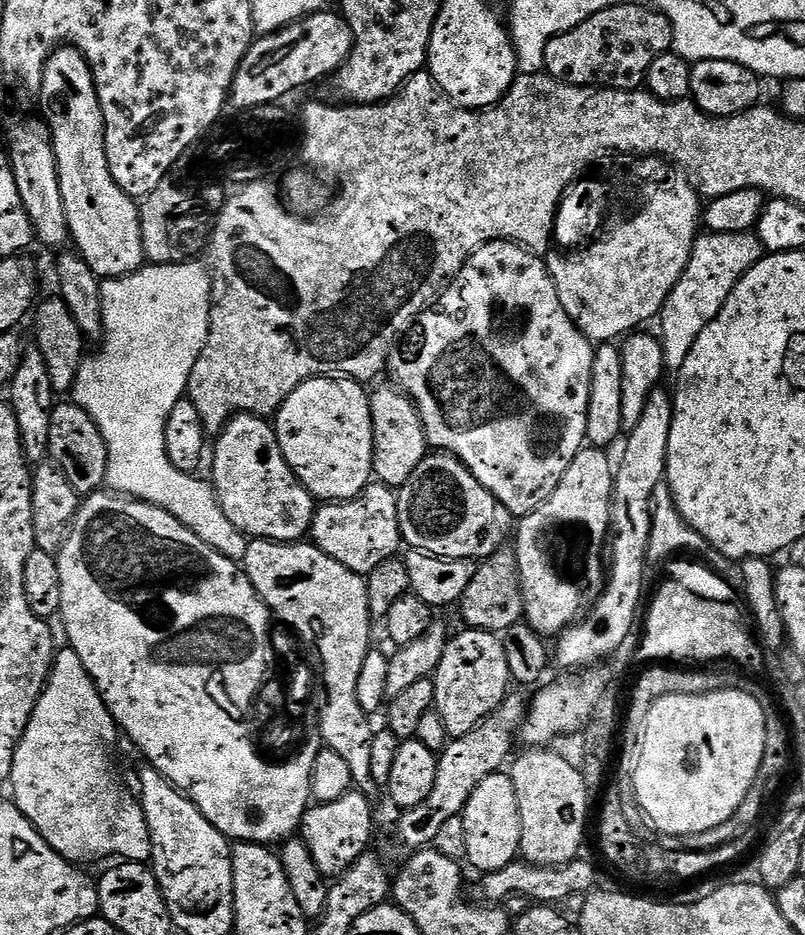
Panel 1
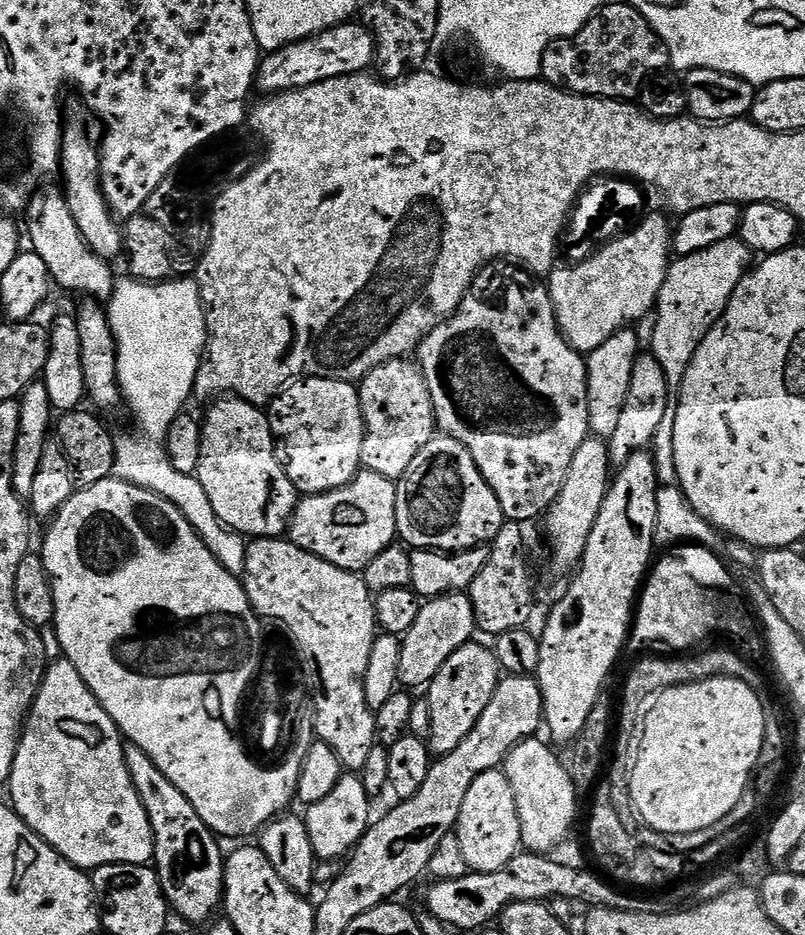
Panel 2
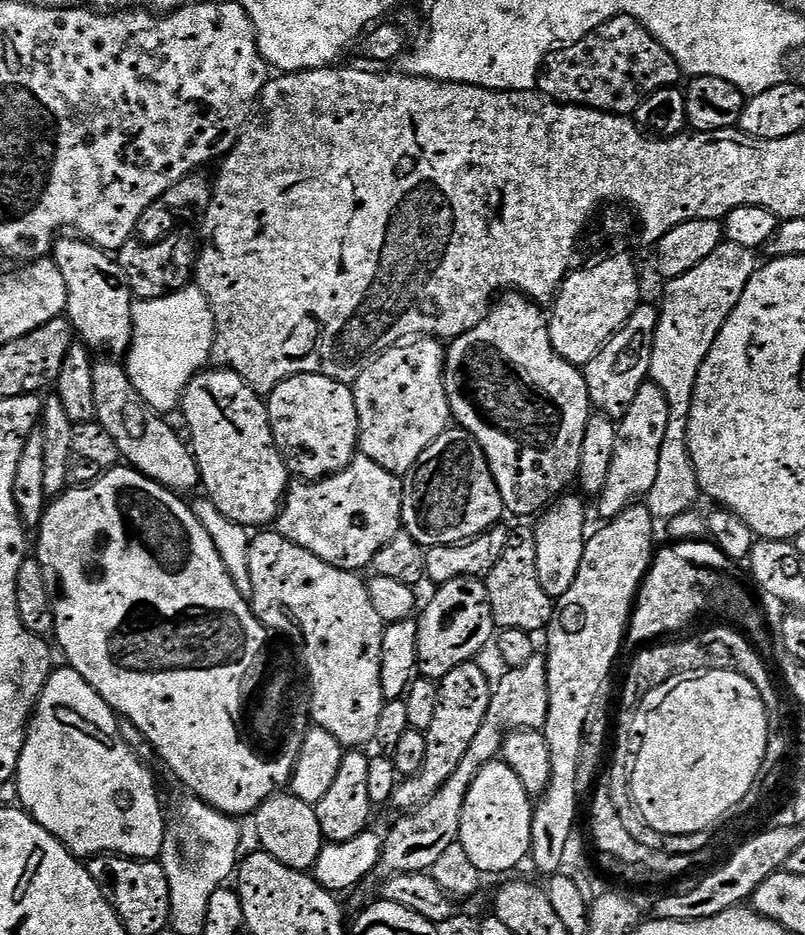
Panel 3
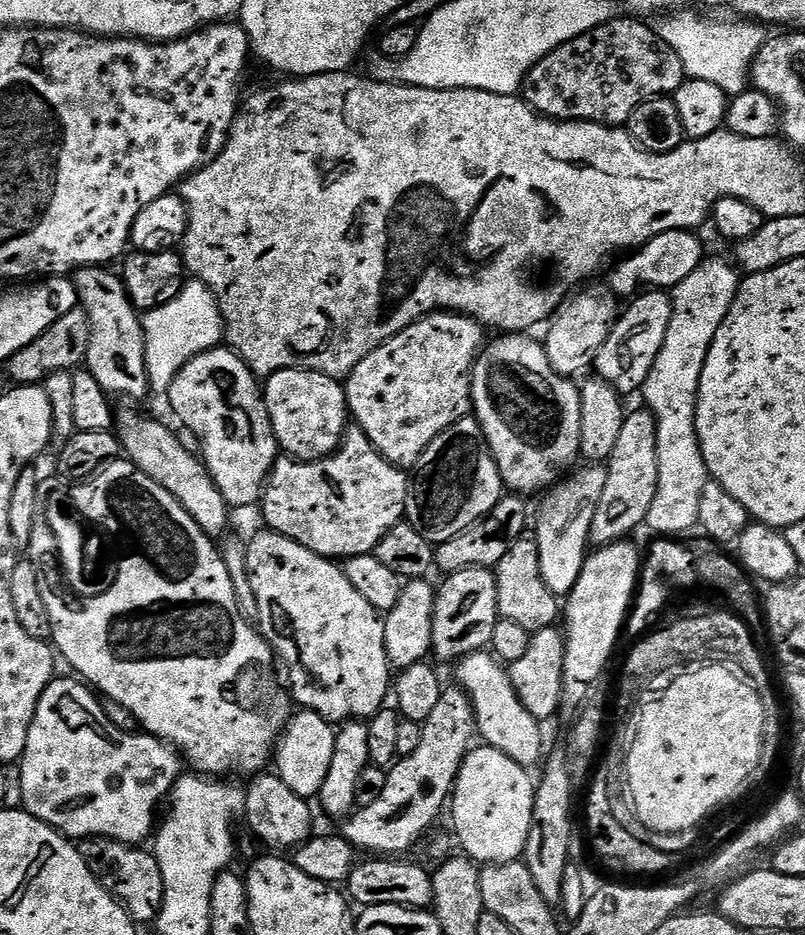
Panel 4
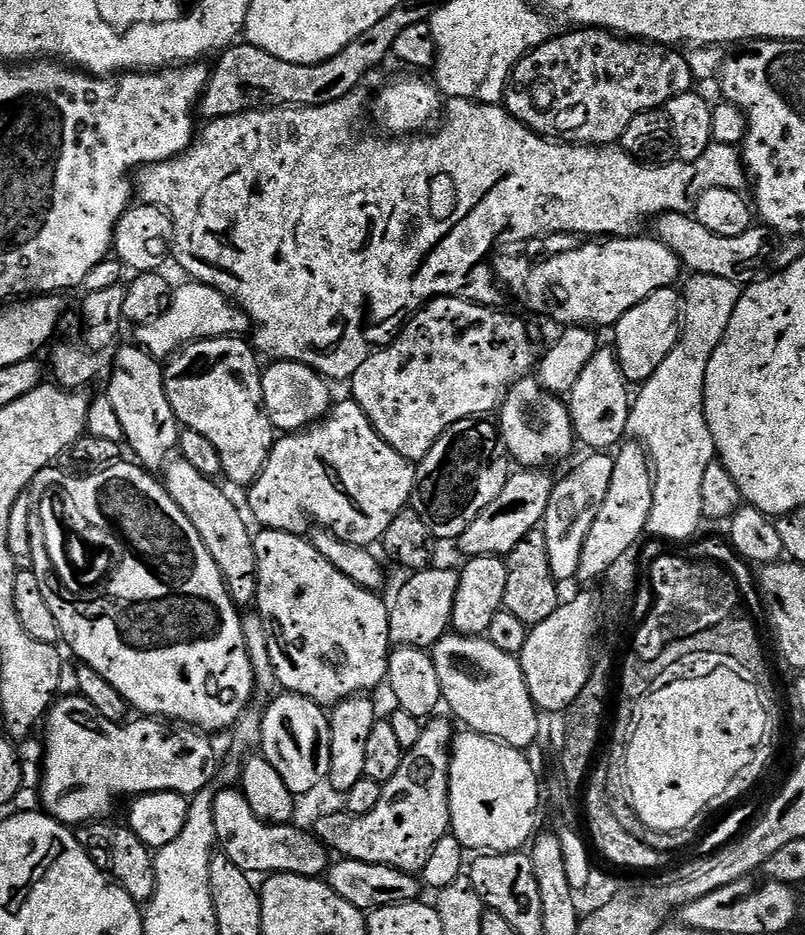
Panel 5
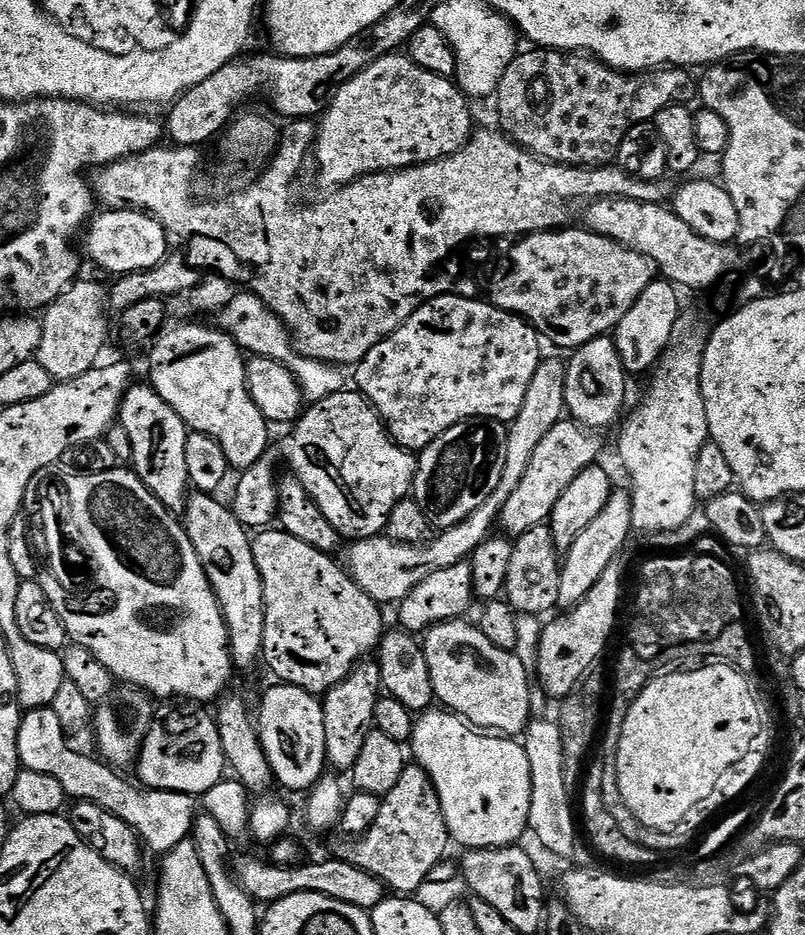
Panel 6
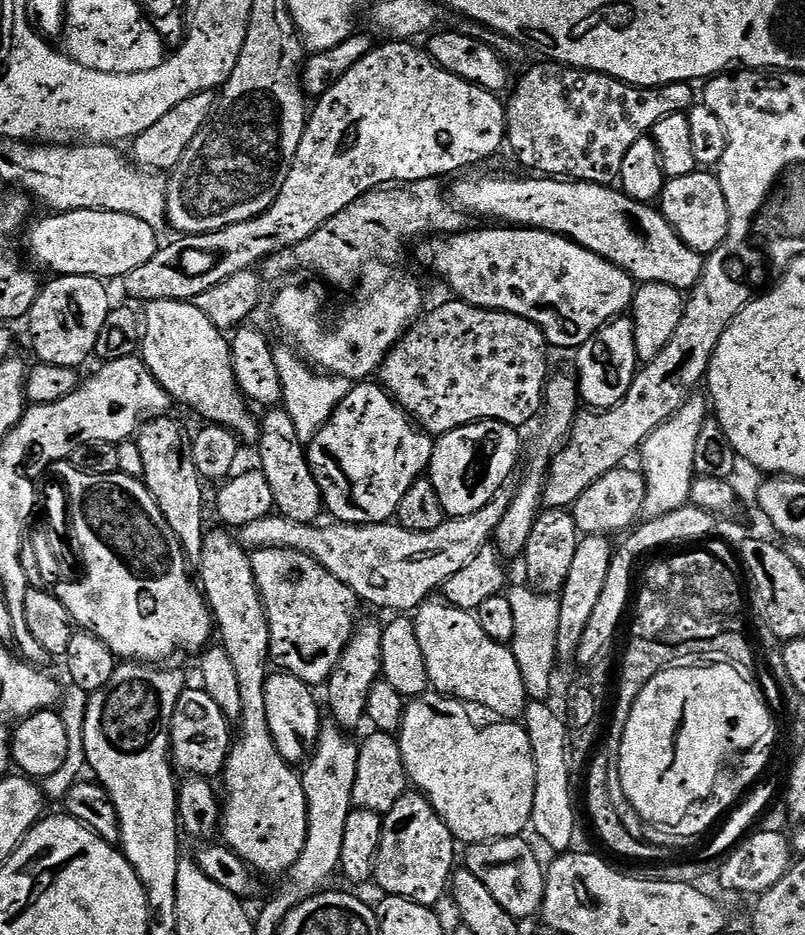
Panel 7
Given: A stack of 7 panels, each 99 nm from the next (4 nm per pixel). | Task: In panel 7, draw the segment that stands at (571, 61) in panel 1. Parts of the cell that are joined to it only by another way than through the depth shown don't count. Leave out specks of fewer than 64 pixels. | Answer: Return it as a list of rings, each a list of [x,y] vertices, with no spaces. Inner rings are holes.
[[[543,62],[544,64],[536,64],[520,81],[511,89],[512,97],[507,97],[506,111],[504,114],[504,123],[506,125],[506,144],[516,155],[516,160],[524,168],[529,168],[529,173],[539,174],[544,178],[563,178],[565,180],[575,180],[582,184],[606,184],[615,185],[620,178],[622,170],[622,158],[626,158],[626,150],[630,150],[630,146],[634,146],[634,142],[638,142],[638,138],[649,135],[652,127],[662,118],[666,118],[670,114],[678,114],[679,112],[687,113],[688,109],[693,107],[691,83],[686,84],[667,84],[666,86],[658,86],[657,88],[635,88],[633,84],[627,84],[621,80],[616,80],[612,76],[607,76],[601,72],[587,72],[585,68],[569,68],[567,64],[558,64],[555,62]]]

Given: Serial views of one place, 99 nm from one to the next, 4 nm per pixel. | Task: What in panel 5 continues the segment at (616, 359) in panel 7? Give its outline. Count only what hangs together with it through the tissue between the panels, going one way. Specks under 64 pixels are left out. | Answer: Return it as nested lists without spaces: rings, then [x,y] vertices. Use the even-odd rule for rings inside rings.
[[[597,347],[590,362],[586,362],[582,374],[578,374],[574,390],[566,397],[568,413],[572,416],[572,429],[576,431],[576,439],[581,445],[585,444],[588,450],[612,450],[625,439],[628,419],[632,413],[628,388],[630,389],[629,381],[620,373],[615,351],[611,347]]]

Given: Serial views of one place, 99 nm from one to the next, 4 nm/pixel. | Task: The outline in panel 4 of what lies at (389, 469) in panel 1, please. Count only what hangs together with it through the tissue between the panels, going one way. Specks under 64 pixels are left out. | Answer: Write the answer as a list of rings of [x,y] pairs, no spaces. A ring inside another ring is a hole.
[[[447,310],[432,312],[378,346],[378,350],[366,354],[366,358],[362,358],[362,362],[358,362],[346,377],[344,393],[355,427],[363,430],[378,454],[386,457],[396,468],[415,469],[430,442],[472,412],[472,366],[485,347],[484,335],[484,325],[470,316]]]

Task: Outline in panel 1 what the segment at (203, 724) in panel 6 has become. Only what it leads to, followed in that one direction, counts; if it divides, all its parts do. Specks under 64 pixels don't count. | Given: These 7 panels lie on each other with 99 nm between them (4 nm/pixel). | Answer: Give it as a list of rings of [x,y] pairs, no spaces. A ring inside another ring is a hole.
[[[70,646],[55,653],[52,670],[48,673],[48,682],[41,692],[38,702],[32,711],[30,722],[22,734],[20,744],[16,747],[14,762],[12,763],[12,774],[10,785],[12,784],[11,799],[14,801],[20,813],[38,830],[38,834],[48,845],[60,856],[69,862],[81,862],[80,860],[104,860],[107,856],[120,856],[124,862],[148,862],[152,858],[152,843],[150,842],[150,830],[144,817],[144,811],[140,809],[139,799],[135,795],[128,793],[126,785],[120,781],[120,776],[116,773],[116,764],[112,761],[112,747],[116,744],[118,737],[118,725],[108,712],[108,707],[104,705],[104,699],[100,697],[100,691],[96,689],[96,684],[90,678],[88,671],[82,666],[82,658]]]

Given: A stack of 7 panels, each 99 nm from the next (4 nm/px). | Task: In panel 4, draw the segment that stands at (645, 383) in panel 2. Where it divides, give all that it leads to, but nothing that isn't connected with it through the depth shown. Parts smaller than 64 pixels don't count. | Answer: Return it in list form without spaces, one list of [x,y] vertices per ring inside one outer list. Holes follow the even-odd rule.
[[[629,411],[625,415],[614,454],[610,454],[606,467],[606,490],[602,490],[602,502],[598,502],[588,535],[589,541],[596,546],[614,544],[617,540],[631,537],[631,532],[647,521],[650,502],[654,502],[658,490],[658,434],[656,419],[651,412]]]

